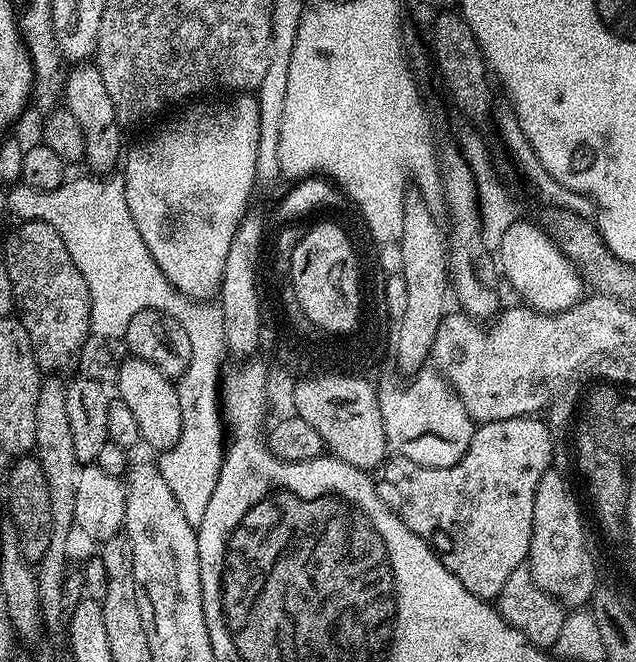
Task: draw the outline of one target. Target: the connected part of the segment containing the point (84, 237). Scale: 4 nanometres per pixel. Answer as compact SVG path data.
M84 174L81 180L69 179L58 190L43 192L34 190L29 184L17 182L11 185L7 192L8 204L12 207L13 214L20 216L18 218L21 221L41 220L58 230L58 235L64 241L74 266L78 268L86 282L90 302L89 326L93 337L107 342L114 341L115 336L116 339L118 336L116 320L126 322L134 318L136 312L145 310L164 312L178 321L182 330L186 330L186 338L190 338L190 366L186 366L186 370L180 375L176 384L178 406L182 406L182 434L175 446L159 457L158 467L162 478L166 480L166 486L170 488L182 514L186 516L186 522L199 526L202 517L206 514L206 505L210 503L210 494L214 494L214 486L218 486L218 474L222 470L226 447L226 425L222 419L218 397L218 385L221 383L222 369L225 367L226 349L224 329L220 327L217 309L211 303L188 299L187 296L176 291L171 282L162 274L146 242L142 242L142 234L138 234L138 226L134 226L130 206L126 206L123 179L93 178L91 175Z

